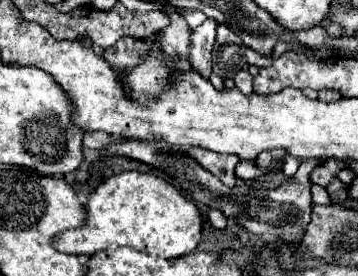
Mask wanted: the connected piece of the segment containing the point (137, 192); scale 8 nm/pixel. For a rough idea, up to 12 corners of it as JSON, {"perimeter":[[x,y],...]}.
{"perimeter":[[121,172],[89,196],[85,224],[51,240],[89,256],[129,246],[179,258],[203,218],[163,178]]}

